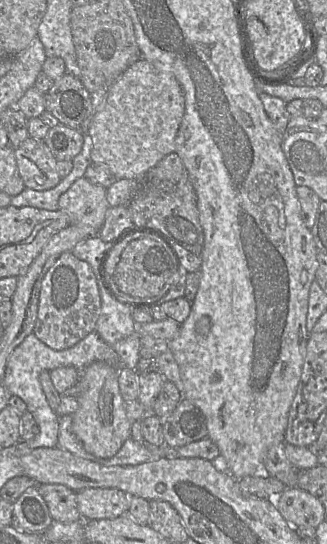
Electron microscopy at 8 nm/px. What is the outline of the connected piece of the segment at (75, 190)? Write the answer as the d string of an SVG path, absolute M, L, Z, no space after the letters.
M85 177L79 178L61 195L59 209L70 217L71 224L99 231L110 208L106 191L106 188L91 183Z

